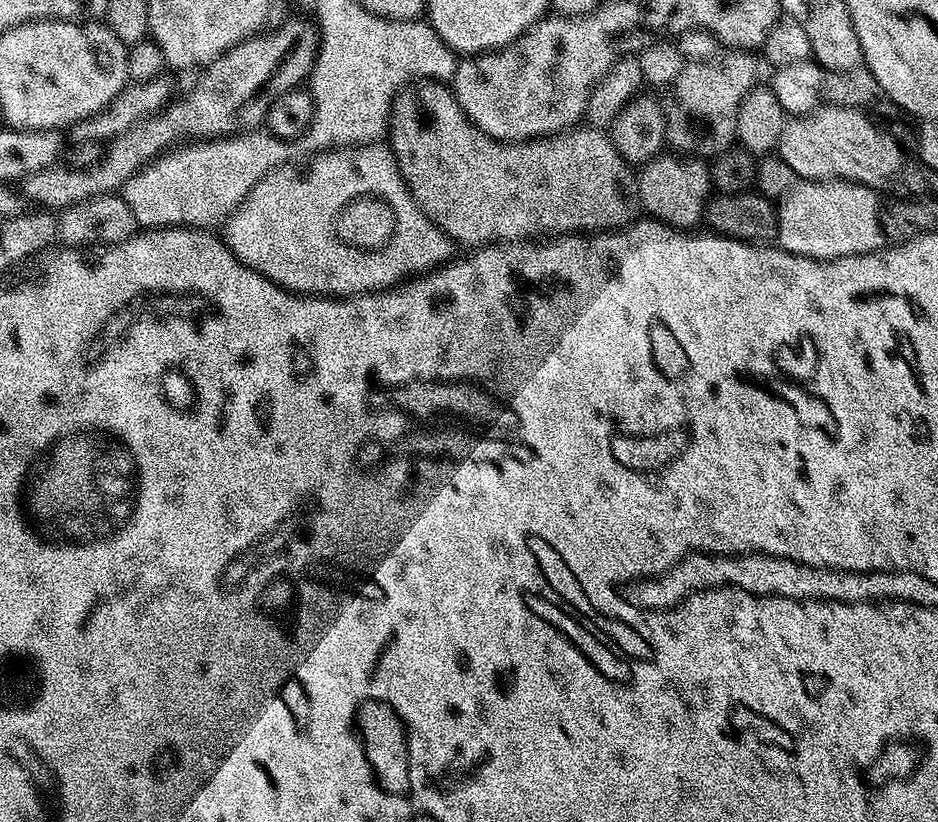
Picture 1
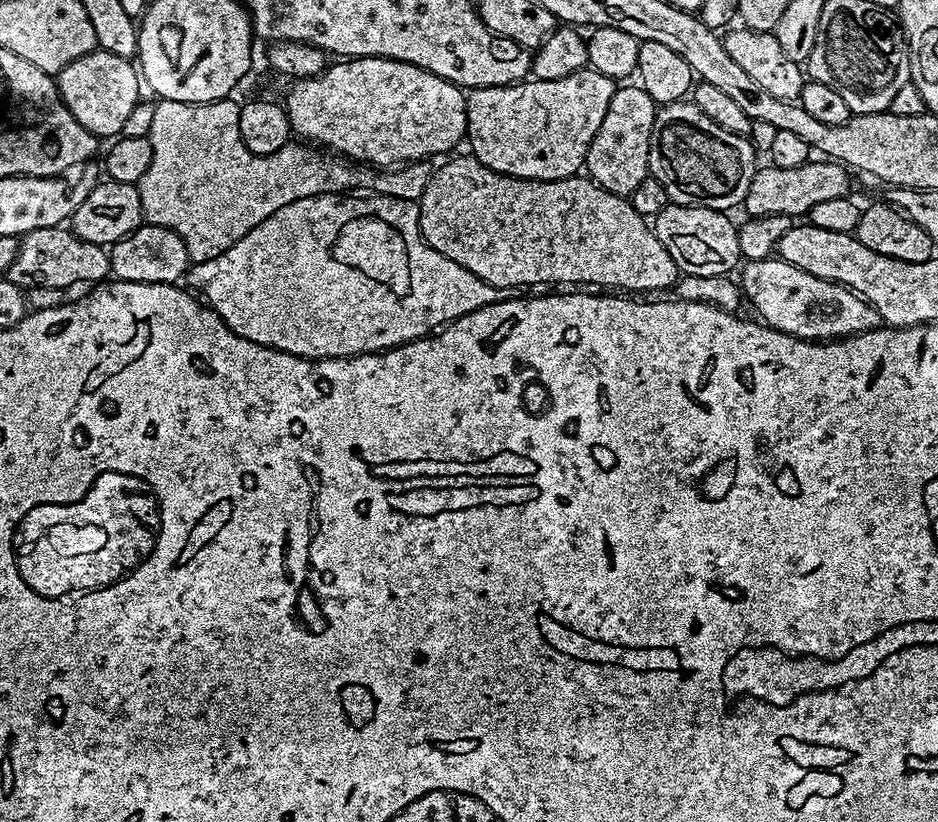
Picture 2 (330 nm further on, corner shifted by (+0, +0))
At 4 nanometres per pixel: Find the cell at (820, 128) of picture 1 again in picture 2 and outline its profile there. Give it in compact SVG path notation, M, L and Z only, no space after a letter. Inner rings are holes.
M831 158L816 159L793 168L761 167L750 182L750 190L742 205L743 211L748 211L749 217L781 215L800 218L808 214L818 202L839 196L847 197L850 192L848 191L849 169Z

